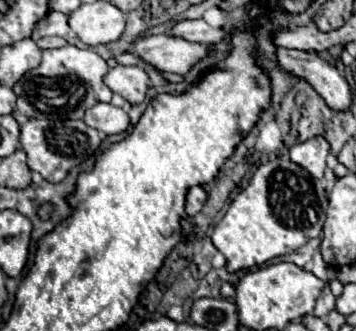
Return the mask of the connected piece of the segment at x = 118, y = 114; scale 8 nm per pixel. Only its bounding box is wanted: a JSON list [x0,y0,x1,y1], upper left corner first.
[82,102,130,134]

